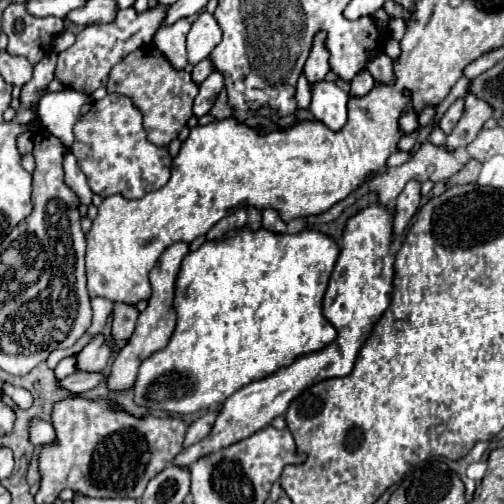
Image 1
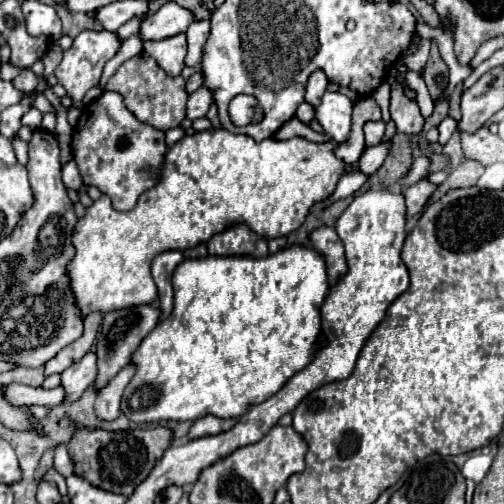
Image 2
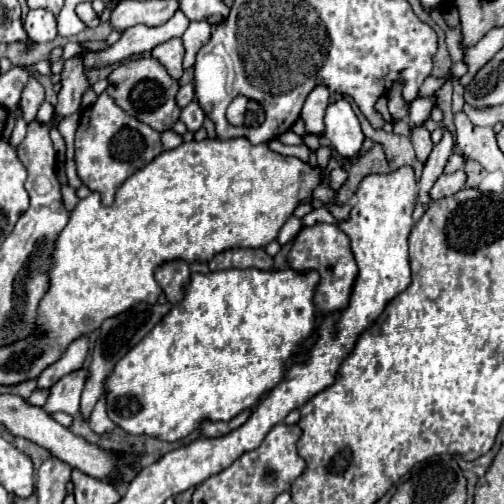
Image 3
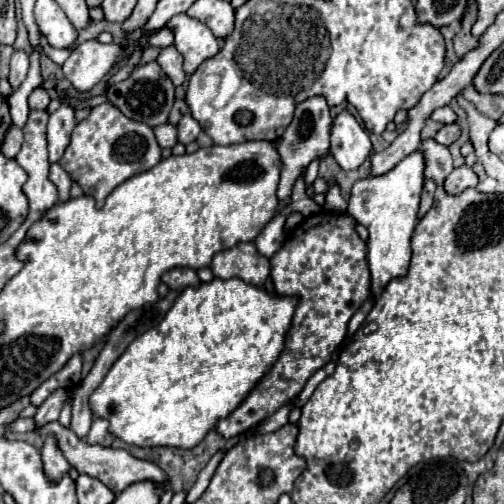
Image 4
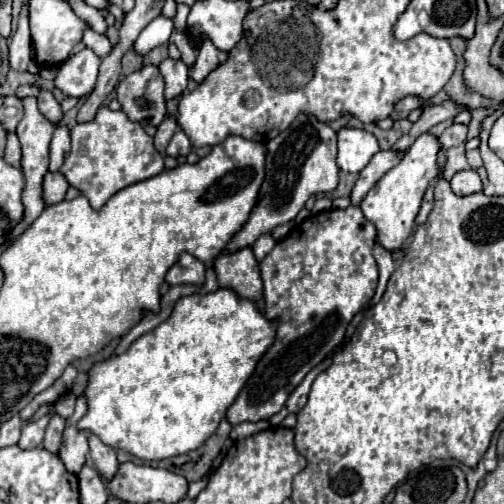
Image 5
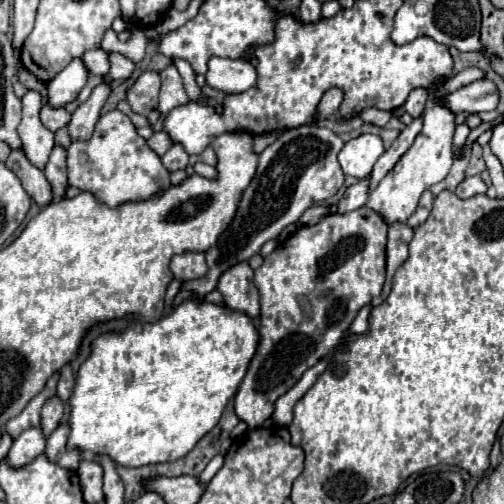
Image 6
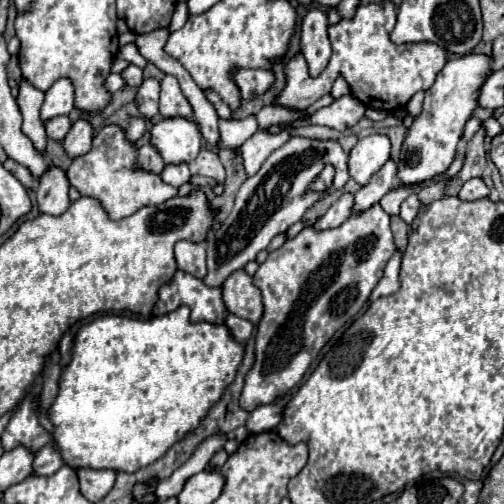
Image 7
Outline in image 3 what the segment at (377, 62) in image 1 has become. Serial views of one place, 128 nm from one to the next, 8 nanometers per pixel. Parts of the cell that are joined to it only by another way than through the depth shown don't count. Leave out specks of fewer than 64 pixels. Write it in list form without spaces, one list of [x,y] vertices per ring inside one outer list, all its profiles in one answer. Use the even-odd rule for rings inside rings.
[[[424,126],[412,128],[412,144],[414,144],[417,158],[425,164],[430,152],[432,152],[432,148],[434,148],[430,132]]]

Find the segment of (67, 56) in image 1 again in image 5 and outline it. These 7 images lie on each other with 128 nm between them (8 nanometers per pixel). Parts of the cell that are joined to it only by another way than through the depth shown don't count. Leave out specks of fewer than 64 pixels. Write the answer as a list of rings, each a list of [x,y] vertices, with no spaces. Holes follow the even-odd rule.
[[[56,126],[54,138],[50,144],[50,172],[60,170],[68,152],[70,152],[70,132],[64,126]]]

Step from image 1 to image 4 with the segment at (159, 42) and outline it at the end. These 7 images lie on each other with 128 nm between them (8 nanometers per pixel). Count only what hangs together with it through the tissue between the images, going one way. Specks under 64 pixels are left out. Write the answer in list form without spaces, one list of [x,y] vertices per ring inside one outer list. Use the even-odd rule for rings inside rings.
[[[174,46],[164,48],[164,50],[160,52],[160,56],[158,56],[156,62],[158,62],[160,68],[164,70],[164,74],[172,80],[174,86],[180,86],[180,84],[186,80],[186,74],[184,74],[184,70],[182,70],[182,62],[184,62],[184,60],[182,60],[180,52],[178,52]]]

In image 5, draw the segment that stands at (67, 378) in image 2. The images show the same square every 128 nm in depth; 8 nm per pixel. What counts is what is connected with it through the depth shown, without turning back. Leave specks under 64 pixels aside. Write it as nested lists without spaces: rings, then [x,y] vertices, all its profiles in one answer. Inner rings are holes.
[[[48,412],[46,416],[42,416],[42,418],[34,420],[34,422],[26,422],[26,424],[22,426],[22,436],[20,436],[20,440],[18,440],[18,446],[20,446],[22,450],[36,448],[36,446],[42,444],[44,430],[46,430],[46,424],[48,424],[50,416],[52,416],[52,412]]]

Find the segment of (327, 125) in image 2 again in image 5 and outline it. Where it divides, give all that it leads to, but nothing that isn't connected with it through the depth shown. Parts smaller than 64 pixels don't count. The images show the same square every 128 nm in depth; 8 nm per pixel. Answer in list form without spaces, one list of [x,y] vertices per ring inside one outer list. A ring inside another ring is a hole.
[[[358,128],[338,132],[338,166],[342,172],[362,172],[376,152],[380,152],[380,146],[374,134]]]

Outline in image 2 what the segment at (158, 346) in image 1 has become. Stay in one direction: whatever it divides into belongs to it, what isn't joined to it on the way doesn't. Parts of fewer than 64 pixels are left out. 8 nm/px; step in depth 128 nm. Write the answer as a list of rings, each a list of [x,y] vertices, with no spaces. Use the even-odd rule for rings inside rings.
[[[170,250],[170,252],[162,252],[152,260],[152,278],[158,286],[158,296],[160,296],[160,310],[162,310],[162,318],[172,314],[174,308],[174,290],[172,290],[172,274],[176,270],[176,266],[184,260],[182,252],[178,250]],[[132,364],[122,368],[106,388],[102,388],[94,402],[94,412],[100,420],[116,420],[120,416],[120,396],[132,378]]]

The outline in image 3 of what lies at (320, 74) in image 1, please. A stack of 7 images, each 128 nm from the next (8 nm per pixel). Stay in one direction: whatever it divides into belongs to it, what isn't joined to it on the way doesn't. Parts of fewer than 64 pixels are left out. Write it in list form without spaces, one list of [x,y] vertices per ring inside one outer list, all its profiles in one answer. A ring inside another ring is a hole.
[[[316,86],[308,94],[304,108],[300,112],[300,120],[306,126],[306,134],[322,136],[322,132],[324,132],[324,112],[326,112],[328,104],[330,104],[330,92],[328,92],[326,86]]]

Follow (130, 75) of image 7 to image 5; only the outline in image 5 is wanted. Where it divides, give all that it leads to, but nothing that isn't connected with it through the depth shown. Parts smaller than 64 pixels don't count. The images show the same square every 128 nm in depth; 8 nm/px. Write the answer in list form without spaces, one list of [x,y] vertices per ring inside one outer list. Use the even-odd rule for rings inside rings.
[[[88,30],[88,32],[84,32],[84,40],[82,40],[90,50],[94,50],[100,58],[106,58],[110,52],[112,52],[112,44],[108,42],[108,38],[106,36],[100,36],[100,34],[96,34],[96,32],[92,32],[92,30]]]

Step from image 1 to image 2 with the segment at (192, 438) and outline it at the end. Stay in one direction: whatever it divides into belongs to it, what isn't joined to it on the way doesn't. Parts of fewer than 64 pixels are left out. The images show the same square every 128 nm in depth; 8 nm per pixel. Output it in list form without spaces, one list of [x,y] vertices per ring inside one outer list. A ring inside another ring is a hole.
[[[204,416],[200,420],[196,420],[190,428],[188,438],[202,438],[202,436],[212,436],[212,434],[220,434],[230,430],[236,424],[236,420],[220,420],[216,416]]]

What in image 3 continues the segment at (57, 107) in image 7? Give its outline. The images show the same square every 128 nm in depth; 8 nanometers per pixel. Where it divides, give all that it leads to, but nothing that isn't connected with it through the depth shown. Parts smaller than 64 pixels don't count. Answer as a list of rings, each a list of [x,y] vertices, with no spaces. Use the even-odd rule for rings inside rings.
[[[176,12],[176,16],[172,16],[166,24],[156,26],[156,28],[144,28],[144,26],[126,28],[124,34],[122,34],[122,38],[120,38],[118,42],[114,42],[110,48],[106,48],[106,50],[90,50],[90,48],[86,48],[86,46],[82,46],[82,44],[70,42],[70,44],[64,46],[62,58],[52,64],[52,72],[54,72],[54,74],[60,74],[60,72],[64,70],[64,62],[66,62],[68,58],[82,58],[82,64],[84,64],[84,70],[86,70],[86,72],[88,72],[88,70],[96,70],[96,68],[104,68],[104,66],[114,66],[114,64],[118,64],[120,60],[124,60],[124,58],[128,58],[128,56],[132,56],[132,54],[146,54],[146,52],[152,52],[154,46],[158,46],[158,44],[162,44],[162,42],[168,42],[170,38],[180,38],[180,36],[184,34],[184,30],[188,28],[188,22],[190,22],[190,20],[184,18],[182,12]]]

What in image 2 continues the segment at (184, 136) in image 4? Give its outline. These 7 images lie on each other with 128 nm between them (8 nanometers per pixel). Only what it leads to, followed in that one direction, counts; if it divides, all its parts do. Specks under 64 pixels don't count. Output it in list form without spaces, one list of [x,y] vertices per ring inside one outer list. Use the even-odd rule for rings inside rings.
[[[198,88],[194,94],[190,94],[188,104],[186,104],[186,118],[196,120],[206,116],[208,108],[212,104],[212,92],[208,92],[208,88]]]

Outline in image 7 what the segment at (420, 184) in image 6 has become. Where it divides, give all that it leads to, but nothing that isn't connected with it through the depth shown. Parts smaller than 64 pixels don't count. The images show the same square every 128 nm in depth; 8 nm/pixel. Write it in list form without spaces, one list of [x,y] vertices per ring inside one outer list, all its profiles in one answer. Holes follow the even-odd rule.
[[[474,52],[446,62],[432,88],[426,90],[422,112],[414,118],[402,142],[400,166],[398,166],[398,180],[402,184],[424,182],[450,168],[464,126],[472,116],[474,108],[478,108],[478,92],[486,82],[486,78],[490,76],[490,64],[492,64],[490,56]]]

